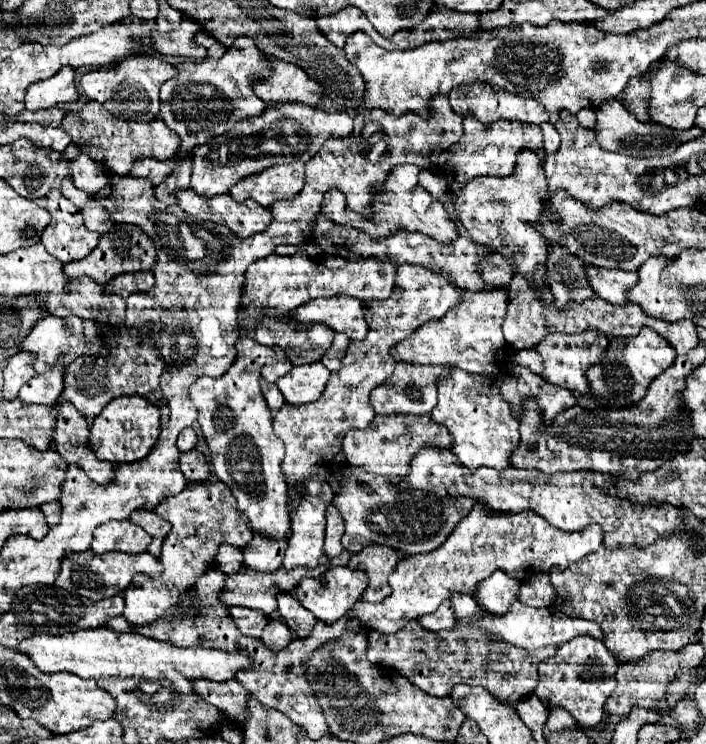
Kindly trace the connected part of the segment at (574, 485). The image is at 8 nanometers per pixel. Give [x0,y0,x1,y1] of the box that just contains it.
[398,447,680,547]

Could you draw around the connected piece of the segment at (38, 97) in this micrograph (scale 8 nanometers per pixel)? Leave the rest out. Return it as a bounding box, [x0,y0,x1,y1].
[24,65,78,111]

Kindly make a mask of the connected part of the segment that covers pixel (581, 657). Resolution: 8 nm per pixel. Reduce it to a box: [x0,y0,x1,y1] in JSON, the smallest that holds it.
[534,637,618,727]

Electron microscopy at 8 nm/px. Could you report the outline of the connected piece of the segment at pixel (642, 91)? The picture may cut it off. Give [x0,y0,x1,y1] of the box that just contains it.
[618,73,650,123]

